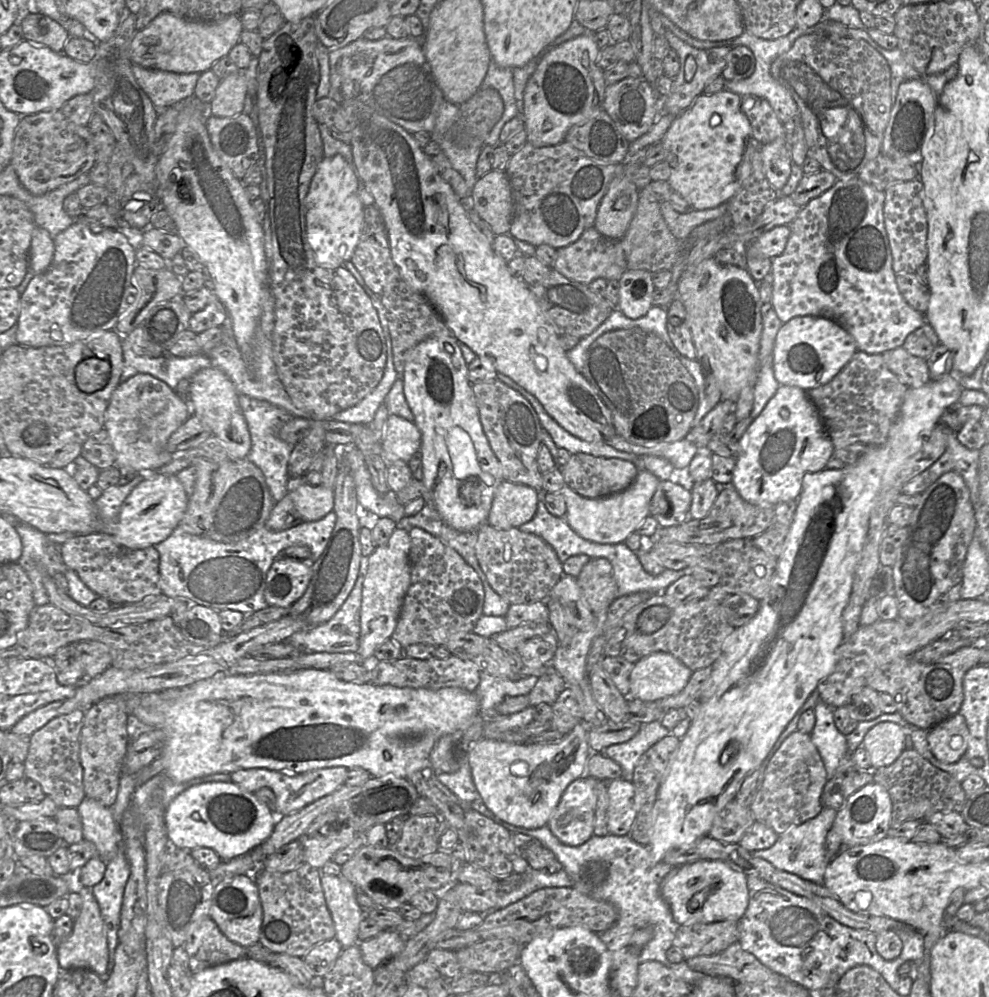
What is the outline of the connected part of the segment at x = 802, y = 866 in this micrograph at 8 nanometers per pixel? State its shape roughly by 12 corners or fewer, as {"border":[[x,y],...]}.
{"border":[[836,810],[750,852],[781,871],[823,885],[825,840]]}

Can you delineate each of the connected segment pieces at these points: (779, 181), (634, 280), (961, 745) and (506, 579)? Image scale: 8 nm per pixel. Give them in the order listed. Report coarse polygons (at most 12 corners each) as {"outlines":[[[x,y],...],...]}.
{"outlines":[[[785,136],[759,146],[766,178],[779,191],[792,169]],[[626,270],[617,308],[638,319],[653,306],[652,273]],[[955,714],[928,730],[936,759],[955,763],[966,752],[969,729]],[[481,525],[475,554],[510,604],[545,601],[563,574],[551,545]]]}

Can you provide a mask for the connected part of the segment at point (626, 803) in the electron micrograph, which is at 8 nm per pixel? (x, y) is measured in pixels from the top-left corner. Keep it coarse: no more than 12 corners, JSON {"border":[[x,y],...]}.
{"border":[[631,781],[607,782],[609,834],[629,835],[637,815]]}

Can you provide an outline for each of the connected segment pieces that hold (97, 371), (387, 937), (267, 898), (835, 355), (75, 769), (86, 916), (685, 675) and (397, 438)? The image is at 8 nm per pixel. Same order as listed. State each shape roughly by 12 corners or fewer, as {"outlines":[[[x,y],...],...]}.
{"outlines":[[[90,358],[75,372],[88,394],[103,389],[111,376],[106,359]],[[384,930],[358,943],[363,961],[376,969],[405,948],[406,939]],[[320,869],[251,875],[259,943],[303,958],[335,938]],[[796,316],[773,347],[780,385],[831,381],[858,350],[833,320]],[[85,710],[30,736],[25,779],[59,807],[86,794],[80,761]],[[70,879],[83,903],[58,947],[61,970],[106,974],[107,936],[90,887]],[[666,652],[634,664],[628,698],[679,693],[693,671]],[[389,415],[380,442],[387,463],[420,450],[415,423]]]}

